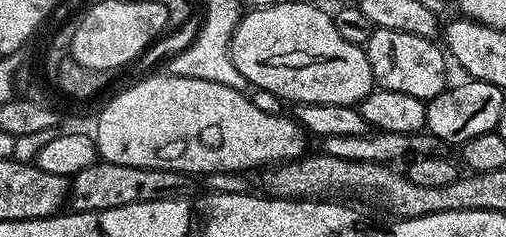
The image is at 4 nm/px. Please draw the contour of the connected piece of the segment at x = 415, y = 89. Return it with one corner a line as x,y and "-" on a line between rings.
375,28
367,39
365,51
376,85
385,90
397,90
400,94
413,94
413,98
421,98
424,102
441,94
449,84
449,60
444,49
440,45
439,49
435,42
426,36
405,34
401,30

